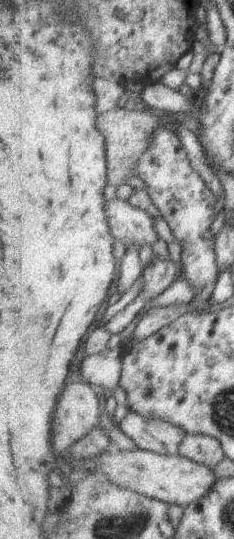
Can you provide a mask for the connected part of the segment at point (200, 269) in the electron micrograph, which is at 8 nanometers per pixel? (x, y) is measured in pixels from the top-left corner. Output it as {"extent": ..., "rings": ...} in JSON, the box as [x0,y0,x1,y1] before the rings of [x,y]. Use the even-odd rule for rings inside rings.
{"extent":[137,123,218,311],"rings":[[[166,123],[153,136],[152,144],[147,152],[141,156],[138,164],[137,177],[145,183],[145,189],[151,197],[151,201],[155,207],[159,209],[159,213],[171,227],[174,237],[181,243],[181,261],[184,266],[184,277],[191,282],[198,292],[196,296],[189,302],[189,305],[197,311],[211,311],[213,305],[213,291],[215,291],[215,281],[217,281],[218,259],[216,258],[216,241],[217,235],[211,235],[209,229],[213,225],[213,213],[215,213],[215,195],[211,193],[211,189],[205,185],[205,181],[201,179],[201,175],[193,169],[181,141],[175,132]]]}

